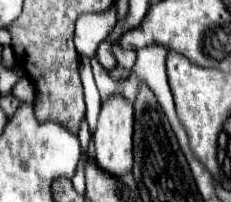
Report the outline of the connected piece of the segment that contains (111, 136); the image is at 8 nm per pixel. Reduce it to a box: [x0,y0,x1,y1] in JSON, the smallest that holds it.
[95,95,133,175]

